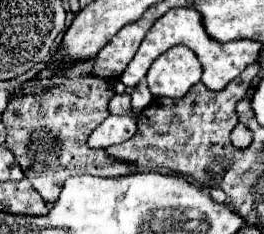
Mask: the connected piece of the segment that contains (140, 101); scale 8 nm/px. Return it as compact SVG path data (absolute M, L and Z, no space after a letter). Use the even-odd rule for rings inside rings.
M138 83L136 89L132 91L132 109L134 109L134 113L140 113L150 101L152 101L152 93L148 91L148 85Z

